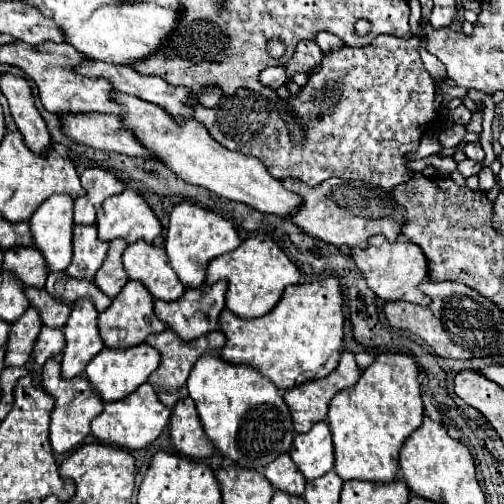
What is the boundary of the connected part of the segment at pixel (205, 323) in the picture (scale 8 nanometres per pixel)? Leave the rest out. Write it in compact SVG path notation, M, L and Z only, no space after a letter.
M224 280L214 282L214 284L202 284L194 290L186 290L182 298L174 300L174 302L162 302L156 300L154 302L154 312L156 316L168 324L170 330L174 330L182 340L194 340L200 338L212 330L218 328L218 316L226 306L227 283Z

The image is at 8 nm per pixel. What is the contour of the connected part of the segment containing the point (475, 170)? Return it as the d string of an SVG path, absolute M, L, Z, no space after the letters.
M462 160L462 162L458 162L458 170L462 172L462 176L464 178L468 178L468 176L472 176L472 174L480 174L480 170L484 168L484 164L482 162L474 162L474 160Z

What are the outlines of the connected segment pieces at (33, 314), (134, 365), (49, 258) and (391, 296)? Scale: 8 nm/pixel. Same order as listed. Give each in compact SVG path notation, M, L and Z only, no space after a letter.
M28 308L10 330L8 338L8 352L6 352L6 366L24 366L30 358L34 342L40 334L42 320L34 308Z
M142 342L134 348L104 348L96 358L86 368L86 378L92 386L92 390L104 400L104 402L114 402L122 400L128 394L132 394L140 384L148 380L148 376L158 368L160 364L160 352L152 348L150 344Z
M54 194L30 218L34 244L44 254L50 272L66 270L72 262L72 206L70 196Z
M374 236L370 238L370 244L366 250L352 250L352 260L356 262L358 270L362 270L368 282L368 288L384 302L404 300L404 302L422 304L422 306L430 304L430 298L418 288L420 282L428 278L428 262L424 252L408 238L400 238L398 242L388 242L382 236Z

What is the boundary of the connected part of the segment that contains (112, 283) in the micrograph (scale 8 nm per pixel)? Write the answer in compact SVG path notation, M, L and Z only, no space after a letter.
M120 238L110 242L108 256L94 276L94 284L110 298L114 298L122 290L122 286L128 282L128 274L126 274L124 264L122 264L122 252L126 246L128 244L120 242Z

